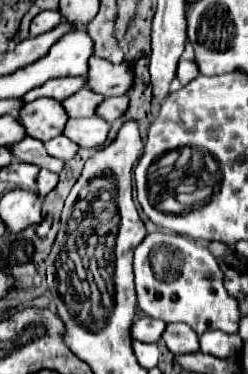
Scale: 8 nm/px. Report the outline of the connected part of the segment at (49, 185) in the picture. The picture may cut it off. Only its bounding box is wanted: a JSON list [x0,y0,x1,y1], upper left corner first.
[36,170,58,198]

